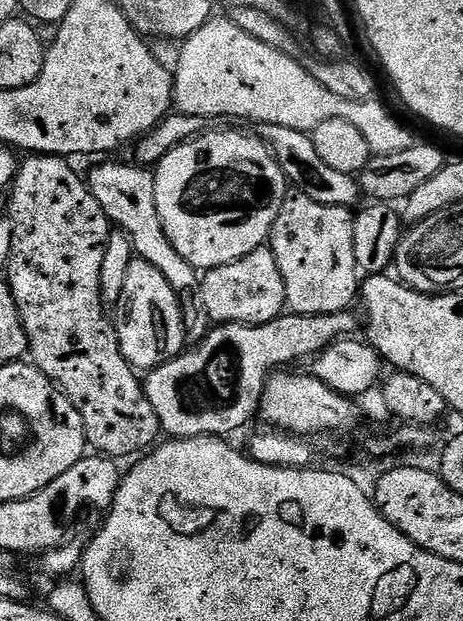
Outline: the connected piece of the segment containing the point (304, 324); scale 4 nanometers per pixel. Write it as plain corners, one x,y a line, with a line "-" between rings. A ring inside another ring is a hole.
347,310
336,314
283,314
267,324
219,324
211,327
201,340
187,347
182,355
174,356
159,368
149,369
144,387
156,418
160,418
162,432
167,437
191,440
193,436
217,436
230,438
250,419
255,419
258,403
266,388
268,377
279,366
294,366
297,360
309,361
322,352
329,344
347,339
354,328
353,311

